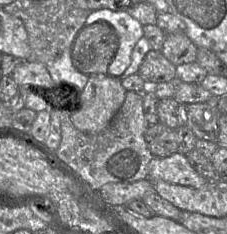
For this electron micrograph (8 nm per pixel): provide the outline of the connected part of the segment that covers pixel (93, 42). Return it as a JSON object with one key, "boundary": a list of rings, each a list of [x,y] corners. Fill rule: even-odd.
{"boundary":[[[105,20],[85,25],[71,47],[73,66],[86,75],[108,74],[108,68],[119,47],[118,34]]]}

